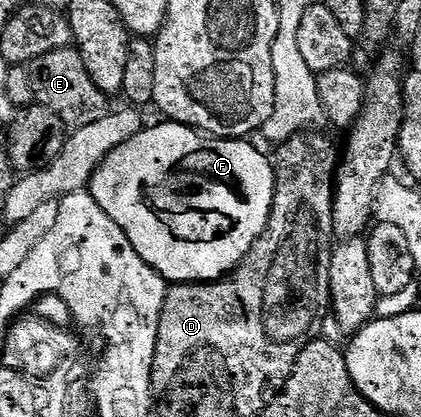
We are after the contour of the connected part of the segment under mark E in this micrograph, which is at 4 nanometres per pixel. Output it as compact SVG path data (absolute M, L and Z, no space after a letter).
M71 46L58 48L54 52L46 53L45 56L27 64L30 81L33 85L33 97L35 102L41 103L50 113L58 113L65 128L75 129L94 125L94 121L102 121L110 110L109 96L94 85L94 77L86 73L86 65L82 61L79 50Z

